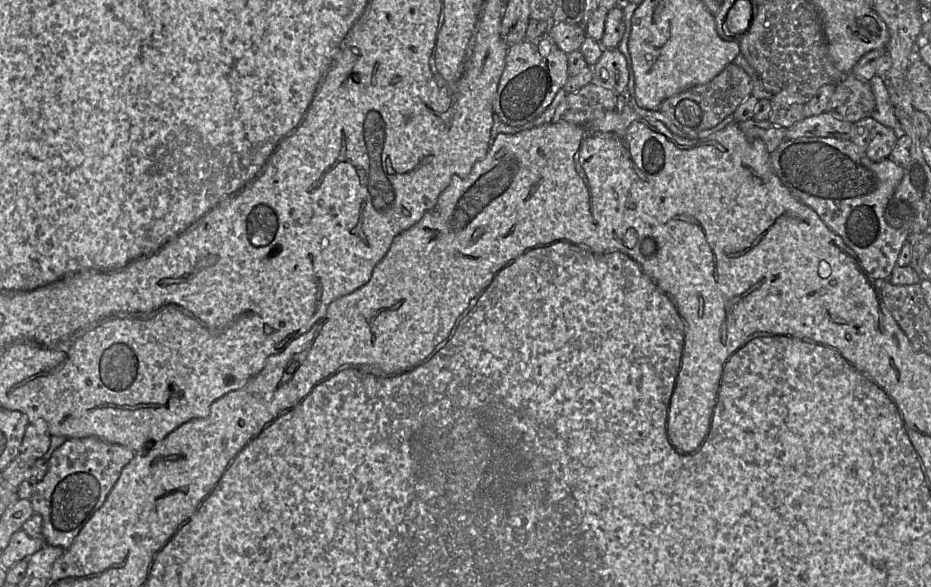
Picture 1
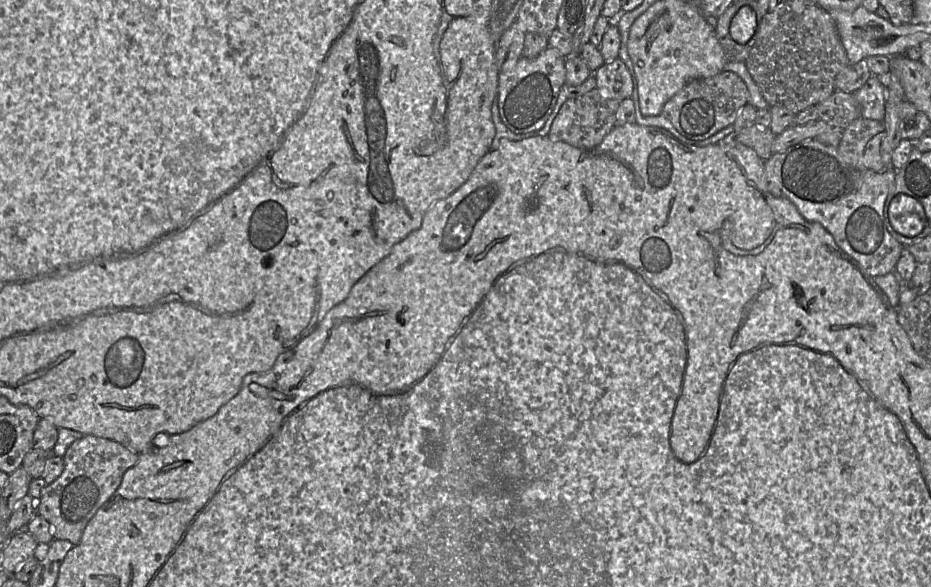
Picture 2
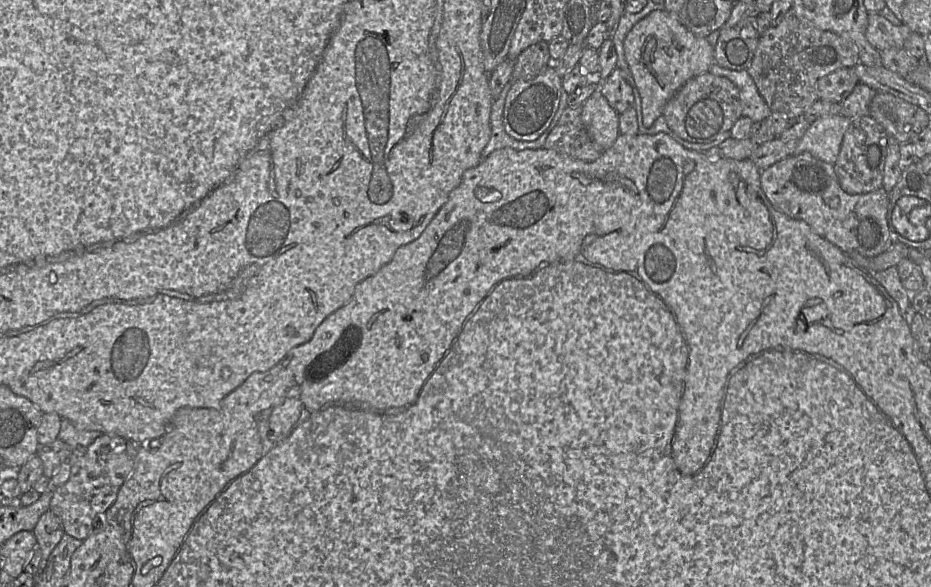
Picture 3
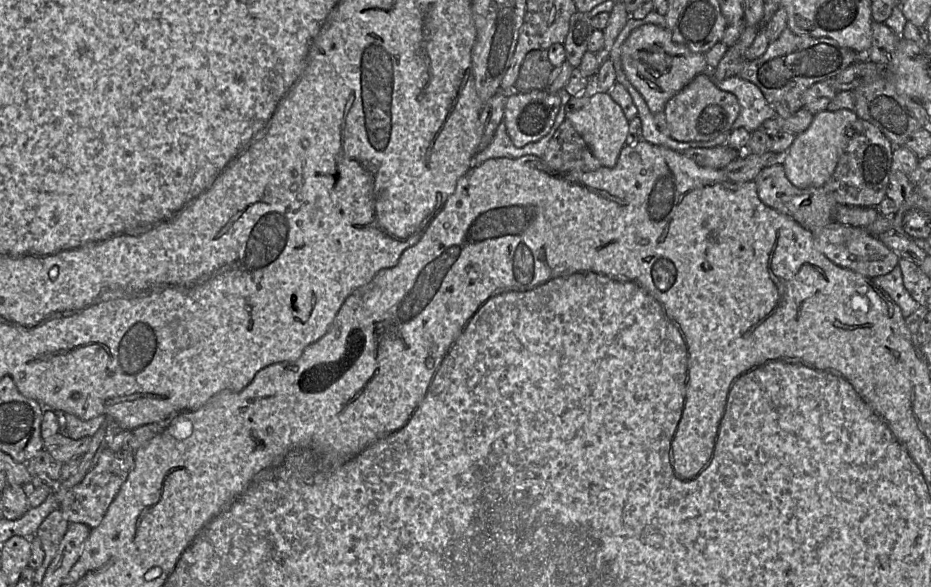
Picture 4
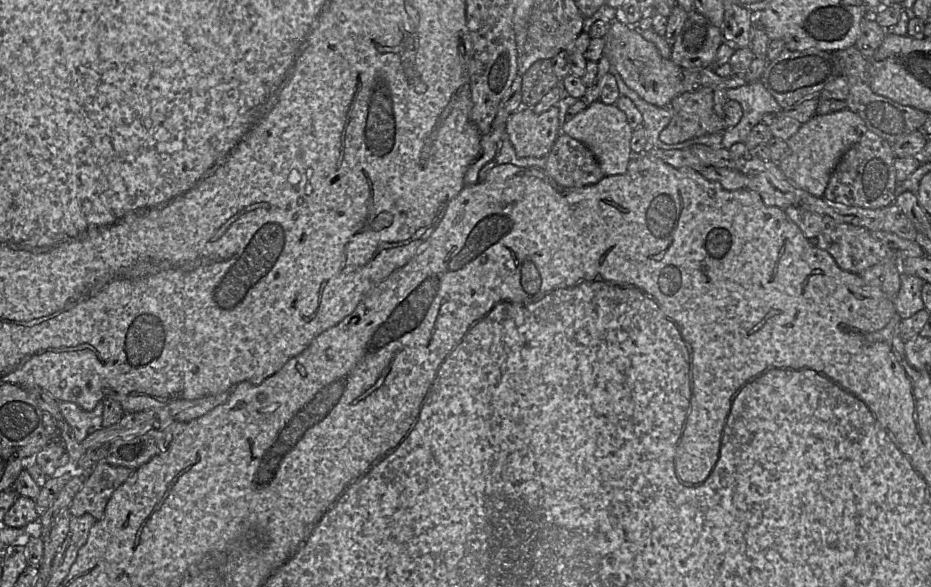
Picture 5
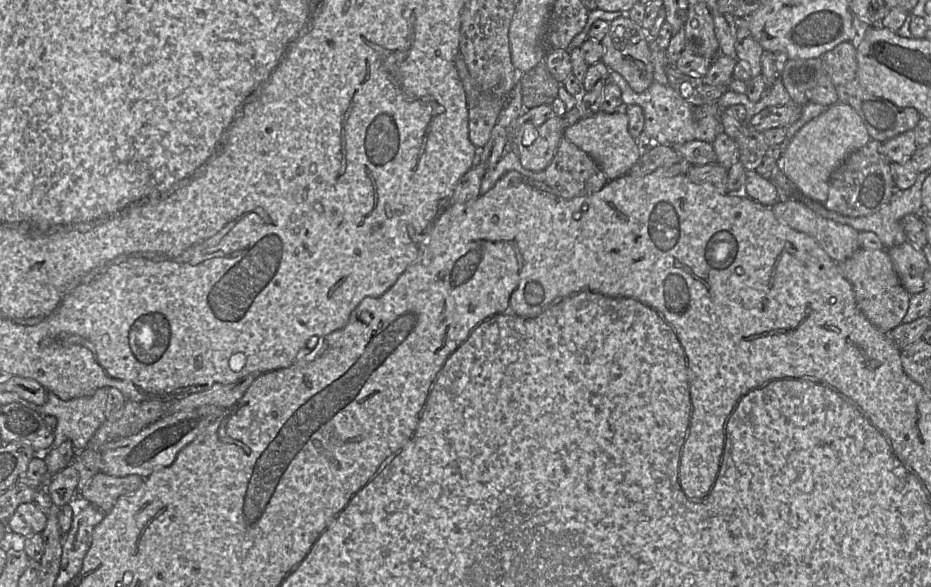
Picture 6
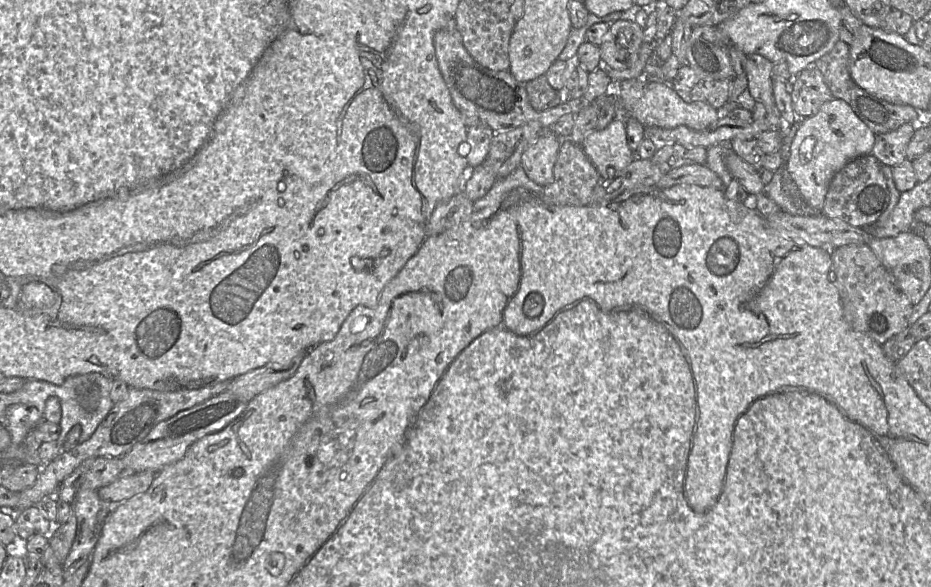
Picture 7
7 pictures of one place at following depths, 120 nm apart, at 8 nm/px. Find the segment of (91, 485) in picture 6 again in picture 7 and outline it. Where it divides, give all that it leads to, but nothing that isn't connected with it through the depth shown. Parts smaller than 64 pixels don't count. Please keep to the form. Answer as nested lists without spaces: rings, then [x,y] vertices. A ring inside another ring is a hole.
[[[148,470],[133,474],[122,474],[111,484],[99,488],[97,492],[101,499],[112,504],[119,504],[131,497],[146,492],[154,477],[155,473]]]

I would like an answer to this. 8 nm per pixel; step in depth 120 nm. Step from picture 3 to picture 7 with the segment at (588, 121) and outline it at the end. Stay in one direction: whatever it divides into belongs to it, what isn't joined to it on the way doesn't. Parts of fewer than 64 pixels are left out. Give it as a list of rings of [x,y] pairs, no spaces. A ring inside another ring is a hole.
[[[618,119],[603,130],[593,130],[581,147],[602,178],[621,172],[636,158],[627,143],[625,122]]]

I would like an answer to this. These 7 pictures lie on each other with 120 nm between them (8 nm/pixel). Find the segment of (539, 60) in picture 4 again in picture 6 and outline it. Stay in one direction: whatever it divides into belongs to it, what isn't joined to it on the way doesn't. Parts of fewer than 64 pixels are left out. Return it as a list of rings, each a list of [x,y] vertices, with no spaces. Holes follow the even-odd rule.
[[[544,61],[520,74],[524,110],[541,105],[551,105],[558,97],[560,83],[554,79]]]

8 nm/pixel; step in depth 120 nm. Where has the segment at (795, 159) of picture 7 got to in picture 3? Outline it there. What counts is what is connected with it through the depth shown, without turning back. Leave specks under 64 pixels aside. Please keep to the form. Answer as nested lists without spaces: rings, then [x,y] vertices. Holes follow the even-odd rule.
[[[844,115],[823,116],[812,122],[799,140],[794,154],[808,152],[834,165],[851,119]]]

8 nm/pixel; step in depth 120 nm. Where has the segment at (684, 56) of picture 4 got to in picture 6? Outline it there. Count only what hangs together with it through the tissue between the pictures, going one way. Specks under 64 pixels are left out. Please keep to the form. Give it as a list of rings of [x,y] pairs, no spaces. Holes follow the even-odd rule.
[[[628,15],[618,17],[609,23],[609,30],[601,44],[604,47],[601,61],[610,71],[621,74],[635,92],[642,93],[653,83],[654,67],[648,46],[648,34],[641,25],[633,22]]]

